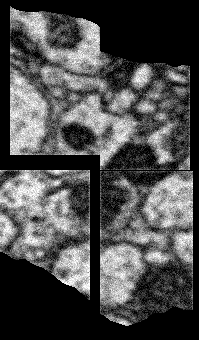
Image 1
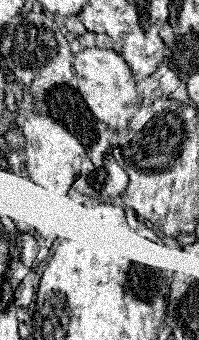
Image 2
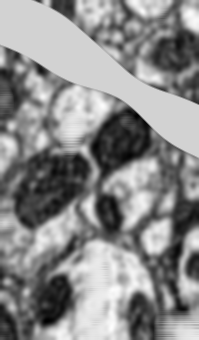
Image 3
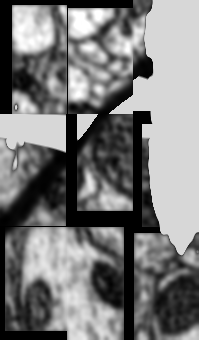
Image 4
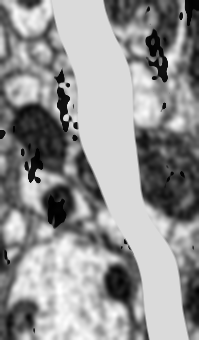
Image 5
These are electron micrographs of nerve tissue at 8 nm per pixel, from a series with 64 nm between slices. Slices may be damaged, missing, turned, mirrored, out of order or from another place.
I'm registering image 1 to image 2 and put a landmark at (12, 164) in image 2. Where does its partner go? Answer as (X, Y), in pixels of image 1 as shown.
(100, 95)

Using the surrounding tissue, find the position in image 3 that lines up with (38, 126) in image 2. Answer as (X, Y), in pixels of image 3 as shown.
(151, 159)

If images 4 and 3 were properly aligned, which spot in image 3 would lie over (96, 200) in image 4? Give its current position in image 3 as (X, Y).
(81, 226)

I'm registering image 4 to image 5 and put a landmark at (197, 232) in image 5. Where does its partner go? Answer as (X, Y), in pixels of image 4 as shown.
(163, 244)

